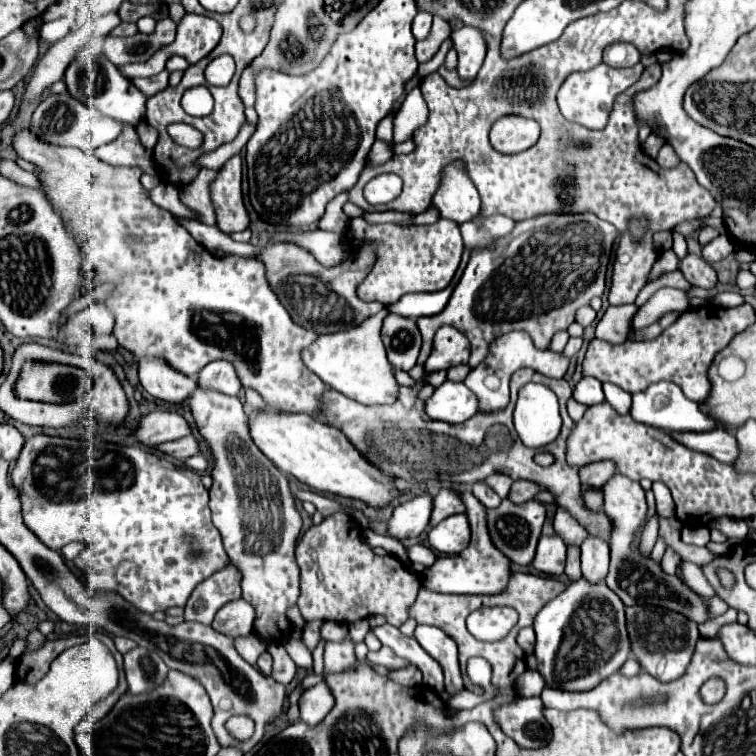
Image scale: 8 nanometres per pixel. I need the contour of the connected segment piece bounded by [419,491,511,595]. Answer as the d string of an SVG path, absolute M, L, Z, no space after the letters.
M461 491L461 497L467 507L467 517L471 523L469 547L463 549L459 555L437 557L437 561L419 575L421 585L435 593L465 593L465 595L501 593L507 587L507 579L509 579L507 573L511 573L511 561L503 553L499 553L489 539L487 525L485 525L485 507L469 491Z

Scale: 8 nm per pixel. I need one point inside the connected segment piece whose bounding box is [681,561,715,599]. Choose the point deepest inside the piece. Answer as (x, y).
(692, 573)

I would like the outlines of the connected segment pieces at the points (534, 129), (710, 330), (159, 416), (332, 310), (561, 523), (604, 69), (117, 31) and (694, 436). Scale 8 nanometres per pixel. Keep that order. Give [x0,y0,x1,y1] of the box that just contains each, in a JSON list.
[[491,115,539,153],[583,303,755,403],[135,411,191,445],[259,243,383,333],[553,507,587,545],[557,63,643,129],[110,22,138,37],[671,429,739,465]]

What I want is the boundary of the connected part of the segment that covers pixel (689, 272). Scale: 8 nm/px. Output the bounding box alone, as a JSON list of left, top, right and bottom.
[681,255,717,289]

